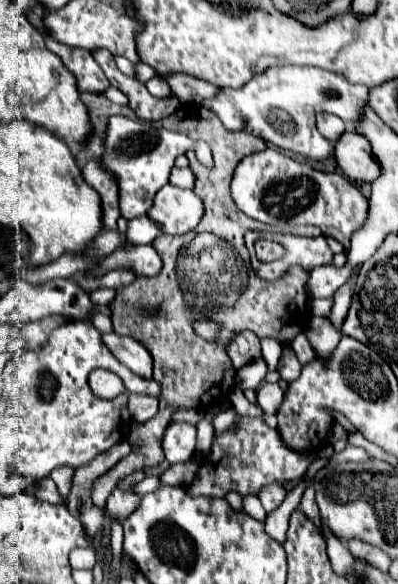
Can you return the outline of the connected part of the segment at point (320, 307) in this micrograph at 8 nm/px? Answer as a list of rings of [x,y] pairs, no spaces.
[[[311,299],[309,301],[309,307],[311,307],[311,313],[317,315],[317,317],[327,317],[331,307],[333,307],[333,299]]]

